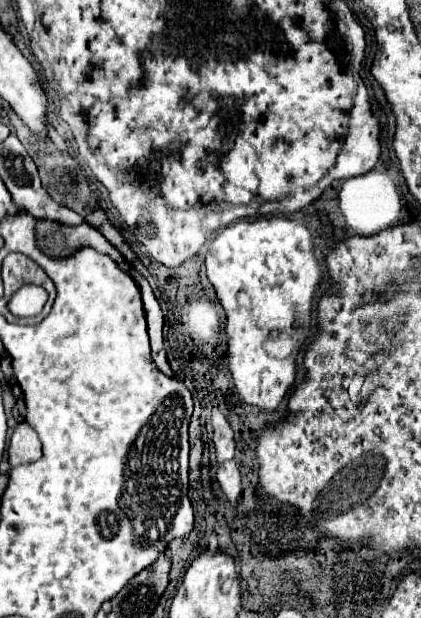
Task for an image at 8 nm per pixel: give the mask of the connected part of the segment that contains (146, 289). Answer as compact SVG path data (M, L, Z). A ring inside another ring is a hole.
M131 264L129 270L133 270L133 274L137 274L137 284L141 288L141 296L143 296L143 304L145 304L145 316L147 316L147 328L149 328L149 338L151 338L151 356L155 360L155 364L159 366L159 370L167 376L173 376L173 370L169 366L169 360L165 356L165 348L163 348L163 314L161 314L161 306L157 302L157 298L153 296L153 290L147 282L145 276L141 276Z

